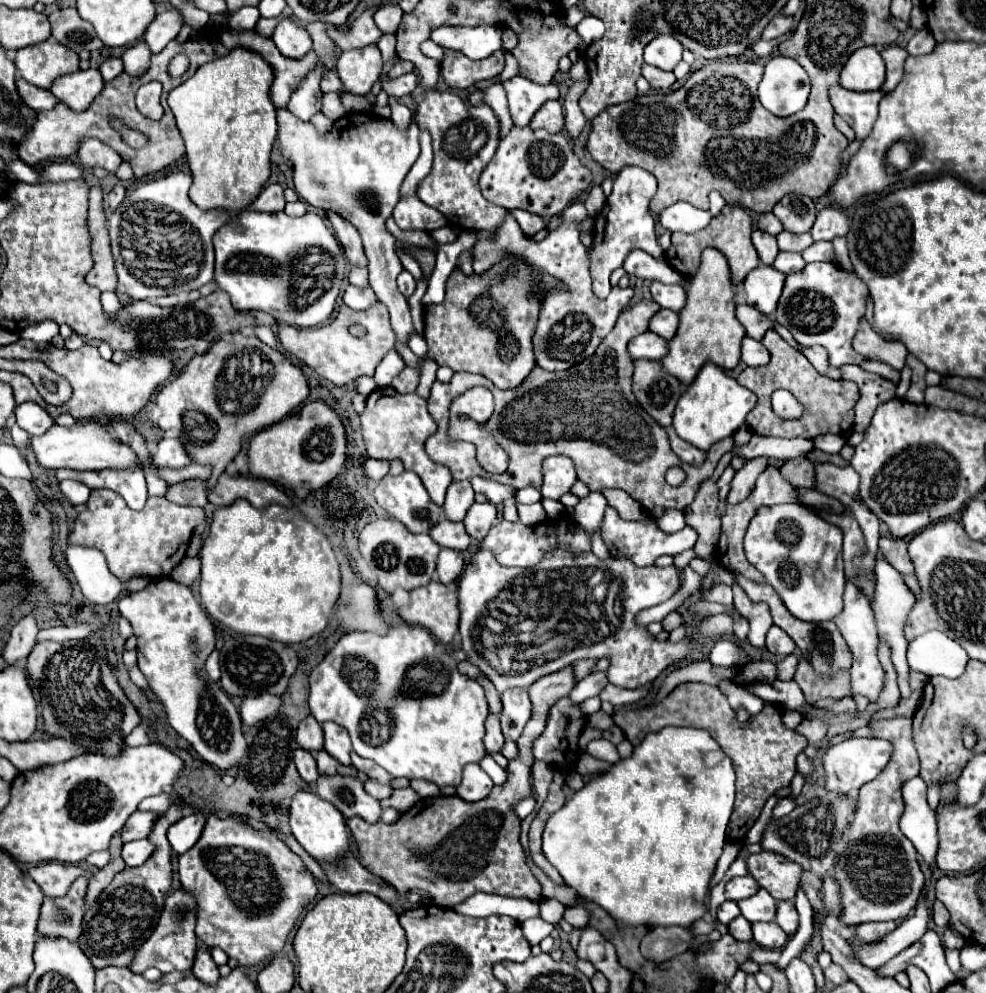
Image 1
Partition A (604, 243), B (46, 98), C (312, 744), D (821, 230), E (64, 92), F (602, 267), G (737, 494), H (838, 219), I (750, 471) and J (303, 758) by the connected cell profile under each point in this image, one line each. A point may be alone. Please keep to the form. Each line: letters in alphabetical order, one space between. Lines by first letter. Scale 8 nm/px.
A F
B
C
D H
E
G I
J

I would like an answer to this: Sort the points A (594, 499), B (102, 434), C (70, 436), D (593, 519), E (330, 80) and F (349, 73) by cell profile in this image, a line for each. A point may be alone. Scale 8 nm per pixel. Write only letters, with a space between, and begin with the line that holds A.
A D
B C
E
F

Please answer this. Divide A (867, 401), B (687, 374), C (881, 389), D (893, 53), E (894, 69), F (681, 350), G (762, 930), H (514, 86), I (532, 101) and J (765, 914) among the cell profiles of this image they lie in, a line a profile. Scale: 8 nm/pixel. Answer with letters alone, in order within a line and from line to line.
A C
B F
D E
G
H I
J

